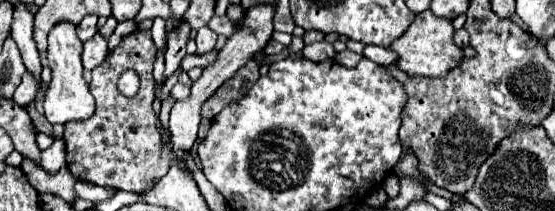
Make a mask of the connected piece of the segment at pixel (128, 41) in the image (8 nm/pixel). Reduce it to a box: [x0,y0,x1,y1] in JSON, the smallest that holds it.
[65,30,171,192]

